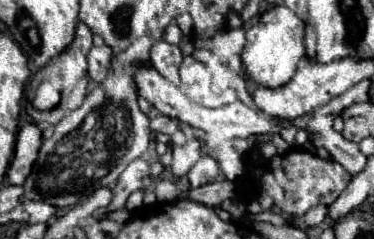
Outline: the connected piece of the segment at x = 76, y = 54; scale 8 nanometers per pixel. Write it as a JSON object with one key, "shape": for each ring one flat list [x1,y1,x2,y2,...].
{"shape":[[79,22,73,44,35,74,35,78,31,82,31,90,37,90,37,86,47,80,47,82,51,82,55,86,55,90,61,96,59,106,67,108,67,98,69,98,75,82,87,70,85,56,87,56,91,46,93,46,91,44,91,30,87,30,87,26,83,22]]}

